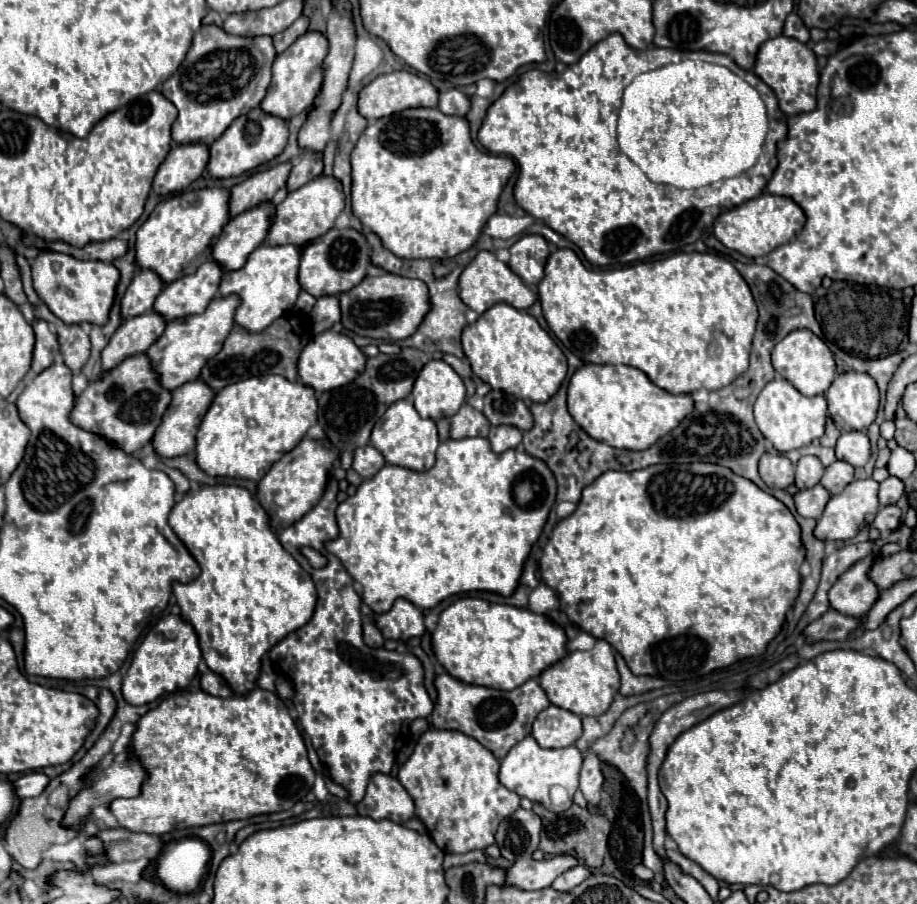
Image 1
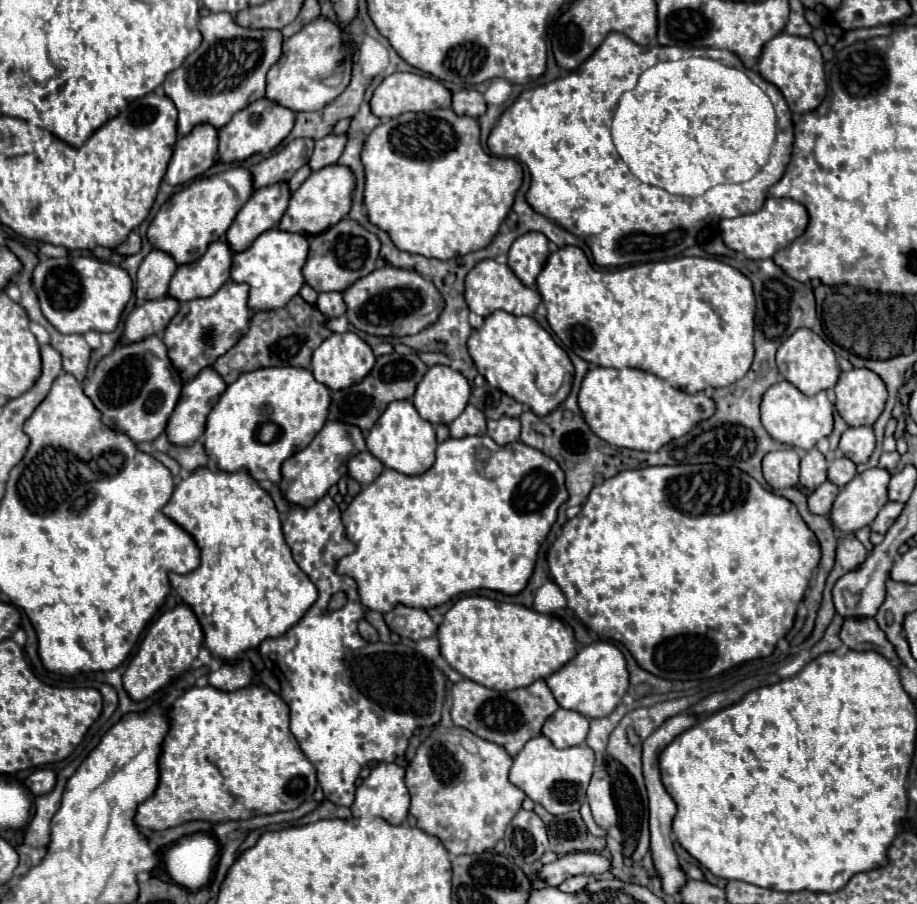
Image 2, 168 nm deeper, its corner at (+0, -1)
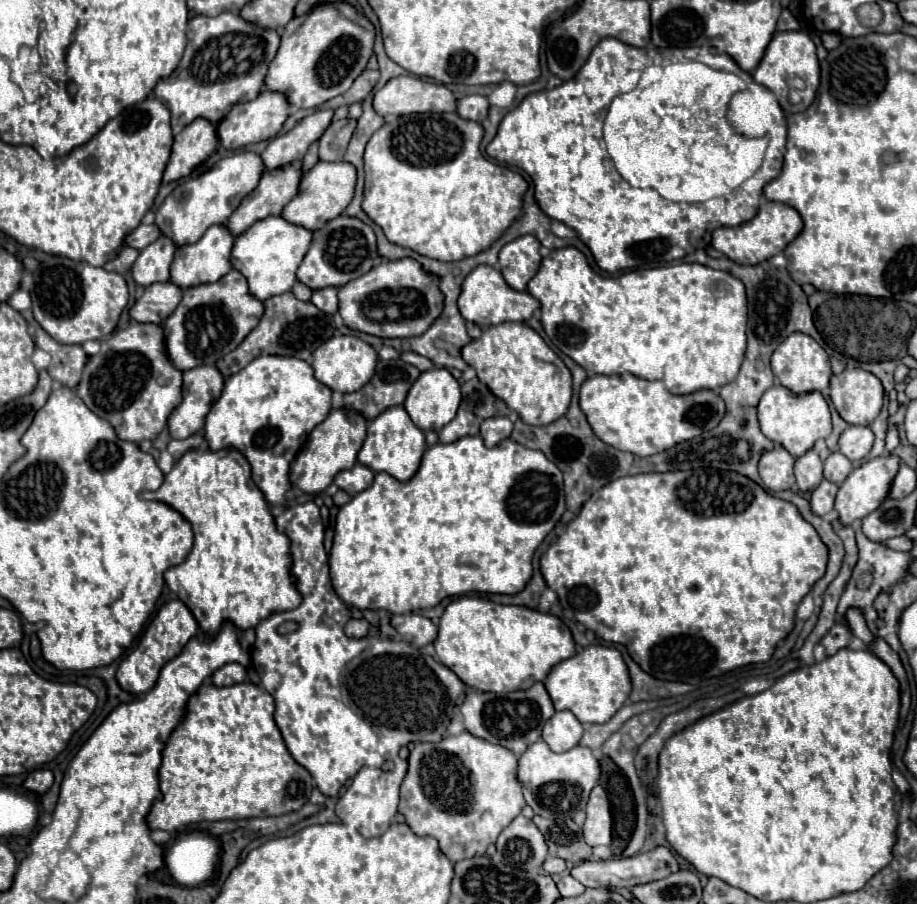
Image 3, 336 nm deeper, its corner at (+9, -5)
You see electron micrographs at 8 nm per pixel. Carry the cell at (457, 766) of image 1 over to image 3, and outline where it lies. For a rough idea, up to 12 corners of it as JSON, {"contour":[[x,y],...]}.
{"contour":[[416,743],[398,811],[456,863],[520,815],[512,751]]}

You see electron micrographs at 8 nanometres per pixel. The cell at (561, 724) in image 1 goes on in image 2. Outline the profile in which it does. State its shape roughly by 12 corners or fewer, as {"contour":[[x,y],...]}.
{"contour":[[557,709],[543,735],[559,749],[581,745],[587,717]]}

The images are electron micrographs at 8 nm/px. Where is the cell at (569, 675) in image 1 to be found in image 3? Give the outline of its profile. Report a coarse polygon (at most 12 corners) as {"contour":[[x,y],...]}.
{"contour":[[590,645],[544,681],[556,711],[606,723],[628,699],[614,647]]}

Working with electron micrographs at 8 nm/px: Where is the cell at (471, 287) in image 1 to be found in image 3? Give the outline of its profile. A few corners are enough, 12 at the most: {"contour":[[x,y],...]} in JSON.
{"contour":[[478,265],[458,309],[478,327],[526,321],[540,307],[502,273]]}

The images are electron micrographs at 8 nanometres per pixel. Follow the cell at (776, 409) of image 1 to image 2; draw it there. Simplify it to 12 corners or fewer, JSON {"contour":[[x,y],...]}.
{"contour":[[789,381],[763,395],[761,421],[775,441],[811,449],[833,431],[825,391]]}

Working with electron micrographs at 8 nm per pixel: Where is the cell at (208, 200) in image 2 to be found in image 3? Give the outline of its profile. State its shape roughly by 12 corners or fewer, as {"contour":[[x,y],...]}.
{"contour":[[240,151],[180,183],[154,223],[196,243],[258,185],[262,159]]}

